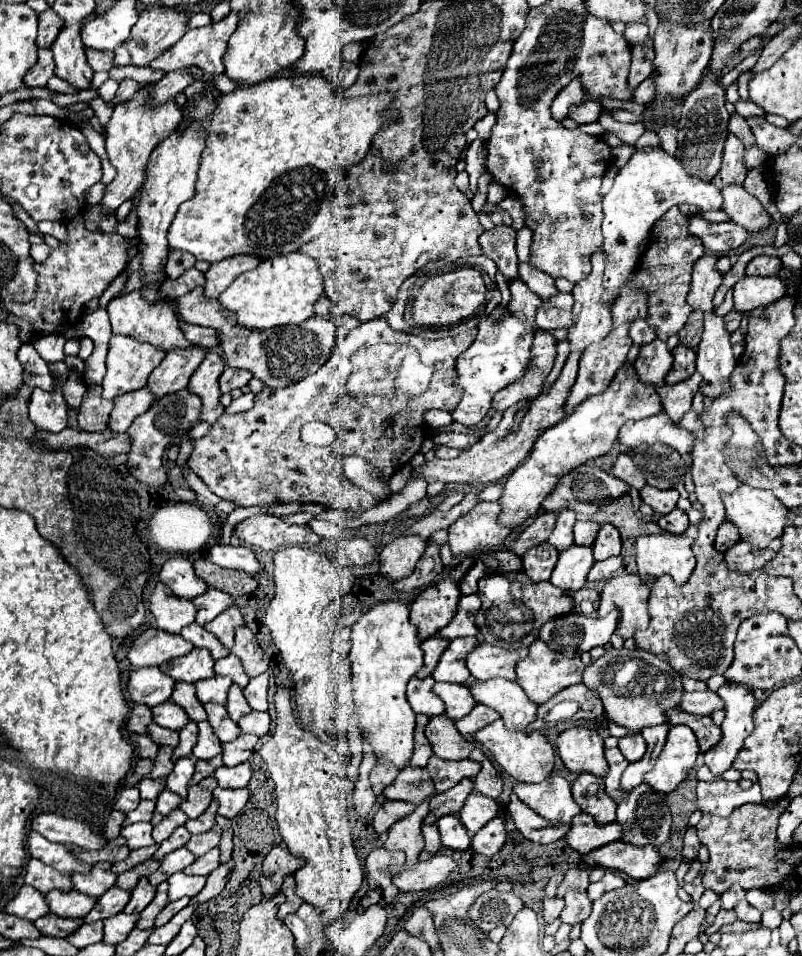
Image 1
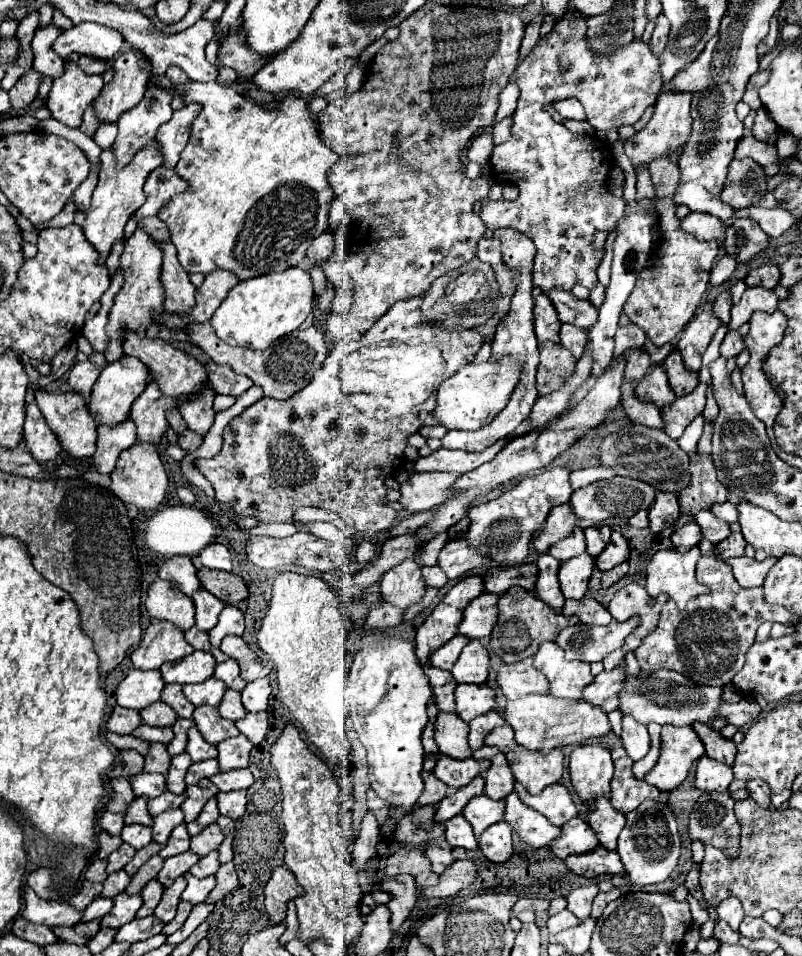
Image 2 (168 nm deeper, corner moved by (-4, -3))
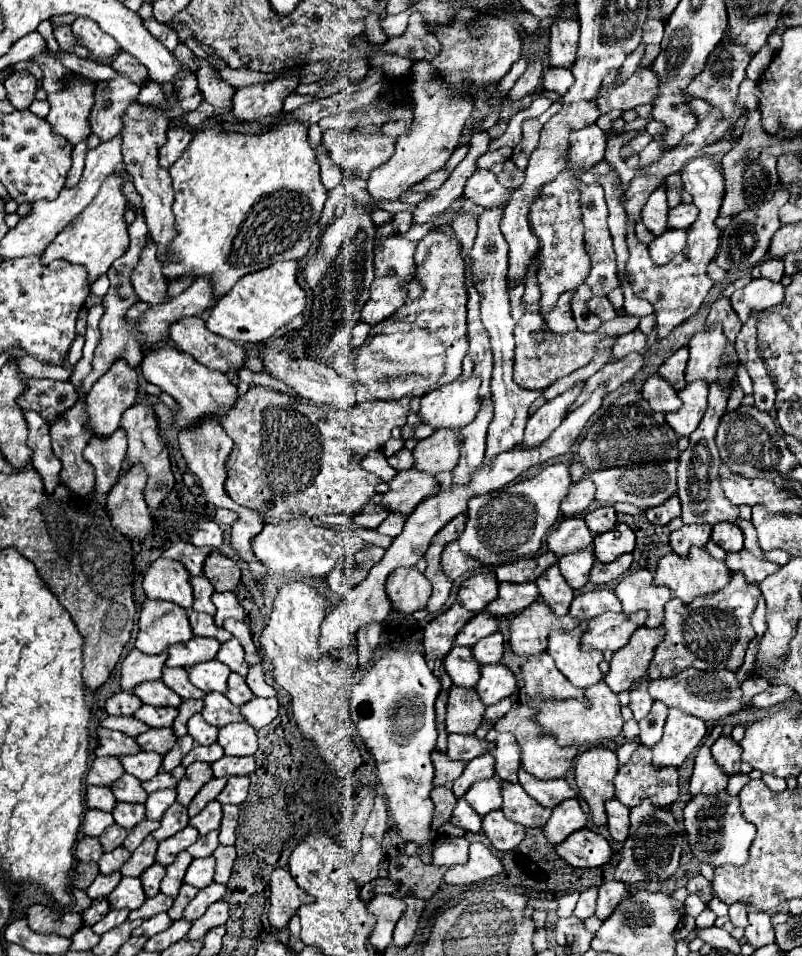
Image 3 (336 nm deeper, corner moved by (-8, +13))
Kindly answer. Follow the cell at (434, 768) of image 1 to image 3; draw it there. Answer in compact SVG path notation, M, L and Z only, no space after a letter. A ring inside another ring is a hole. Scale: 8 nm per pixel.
M449 734L449 746L447 746L447 756L457 762L471 762L473 758L493 750L493 742L479 740L477 736L463 736L463 734Z

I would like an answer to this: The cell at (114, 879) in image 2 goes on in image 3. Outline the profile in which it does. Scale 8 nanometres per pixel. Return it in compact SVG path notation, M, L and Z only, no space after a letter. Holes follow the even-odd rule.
M117 848L117 850L113 850L113 852L103 854L103 858L99 860L99 870L101 870L101 874L109 876L109 874L113 874L113 872L119 872L121 866L125 864L125 860L129 860L129 856L131 856L131 854L129 854L125 848Z

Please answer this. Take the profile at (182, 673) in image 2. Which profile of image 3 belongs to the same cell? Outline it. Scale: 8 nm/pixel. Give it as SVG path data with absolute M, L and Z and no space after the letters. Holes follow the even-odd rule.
M193 636L189 642L183 644L173 644L167 652L167 666L181 666L181 668L191 668L197 662L207 662L213 660L217 650L219 650L219 642L213 638L197 638Z

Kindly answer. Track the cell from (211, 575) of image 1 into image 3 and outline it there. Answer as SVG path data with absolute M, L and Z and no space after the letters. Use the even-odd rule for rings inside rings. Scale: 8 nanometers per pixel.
M211 552L203 564L203 574L207 580L213 584L217 592L227 592L235 590L237 584L241 582L241 568L237 566L235 560L227 558L221 552Z

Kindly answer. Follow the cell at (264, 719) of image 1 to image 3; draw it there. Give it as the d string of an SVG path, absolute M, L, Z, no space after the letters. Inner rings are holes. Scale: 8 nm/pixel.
M251 698L247 704L241 706L241 714L255 730L261 730L269 722L273 722L277 710L279 710L277 698Z

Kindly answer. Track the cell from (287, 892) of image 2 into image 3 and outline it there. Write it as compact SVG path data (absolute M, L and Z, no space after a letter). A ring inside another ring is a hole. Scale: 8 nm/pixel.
M277 866L273 870L269 888L271 888L269 922L273 930L285 928L289 924L289 918L299 910L299 906L313 900L307 892L297 888L297 882L293 880L291 872L287 872L287 868L283 866Z

